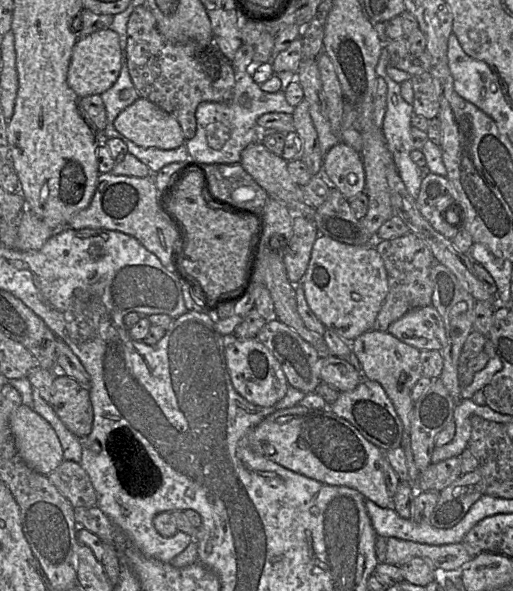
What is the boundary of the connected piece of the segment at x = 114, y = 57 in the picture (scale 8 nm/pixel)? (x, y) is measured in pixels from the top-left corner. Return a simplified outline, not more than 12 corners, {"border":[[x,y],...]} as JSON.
{"border":[[118,34],[80,37],[67,74],[80,97],[101,95],[121,70]]}

